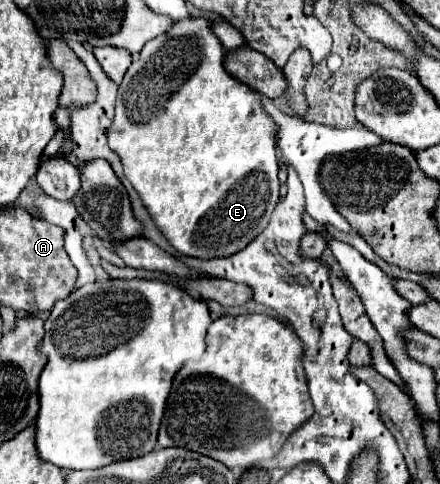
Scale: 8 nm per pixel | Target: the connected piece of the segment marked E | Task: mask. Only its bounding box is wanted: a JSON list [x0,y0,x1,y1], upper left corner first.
[108,18,280,260]

